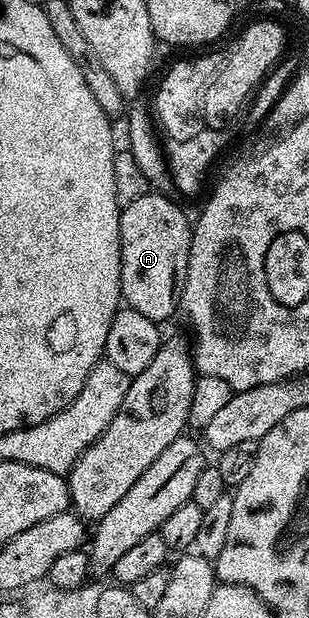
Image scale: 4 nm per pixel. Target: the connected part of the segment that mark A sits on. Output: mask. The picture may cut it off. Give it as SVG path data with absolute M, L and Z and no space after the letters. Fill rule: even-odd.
M151 193L144 197L138 198L136 201L132 201L132 205L121 208L118 216L118 236L120 237L120 285L122 286L122 297L125 306L136 309L136 313L144 313L144 317L148 317L152 322L162 325L165 324L165 319L170 319L179 310L182 301L182 290L184 289L184 281L186 280L186 274L188 273L188 257L190 256L190 237L192 234L191 220L186 220L186 215L177 207L176 204L170 200L171 196L166 193Z

